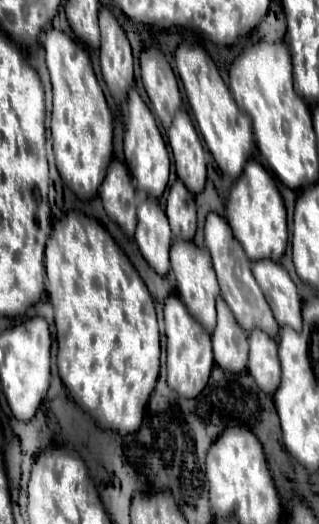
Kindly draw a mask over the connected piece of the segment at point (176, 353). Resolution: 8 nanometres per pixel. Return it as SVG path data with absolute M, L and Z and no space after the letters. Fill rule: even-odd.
M171 295L163 309L165 315L165 335L167 335L167 385L181 397L197 397L209 379L215 365L211 335L189 315L185 305Z

